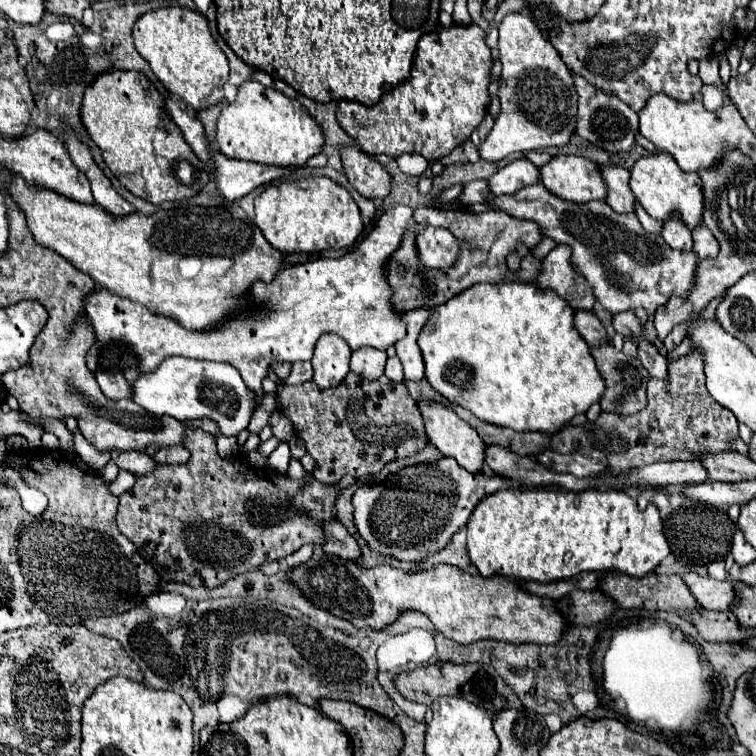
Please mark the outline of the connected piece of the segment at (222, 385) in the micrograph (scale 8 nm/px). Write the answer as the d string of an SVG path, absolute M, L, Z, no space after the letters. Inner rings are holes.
M167 357L155 373L141 373L131 385L133 401L155 415L171 415L179 421L209 417L217 421L223 435L239 435L257 407L255 391L247 389L247 383L239 371L229 363L199 361L187 357Z

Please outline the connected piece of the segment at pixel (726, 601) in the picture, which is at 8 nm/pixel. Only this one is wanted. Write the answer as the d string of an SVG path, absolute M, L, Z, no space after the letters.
M685 573L683 581L703 609L731 611L731 601L735 601L735 589L731 581L717 581L713 577L701 577L697 573Z

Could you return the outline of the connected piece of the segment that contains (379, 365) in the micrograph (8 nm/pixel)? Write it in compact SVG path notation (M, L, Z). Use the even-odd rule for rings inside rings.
M361 347L351 353L351 371L367 381L377 381L383 375L387 353L371 347Z

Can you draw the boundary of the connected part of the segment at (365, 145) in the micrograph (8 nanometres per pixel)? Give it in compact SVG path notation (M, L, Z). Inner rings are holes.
M453 25L451 29L439 27L439 31L419 39L411 79L407 83L397 85L395 89L385 93L381 101L373 107L347 99L339 101L337 121L345 129L345 133L351 135L357 141L357 145L369 155L389 155L397 159L405 153L417 153L431 163L439 161L445 155L449 155L455 147L459 147L463 141L467 141L473 129L489 115L491 97L487 87L491 83L491 67L491 47L485 43L485 31L479 25Z

